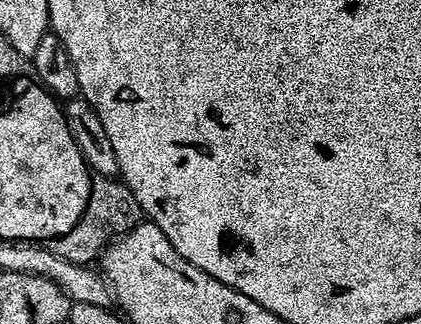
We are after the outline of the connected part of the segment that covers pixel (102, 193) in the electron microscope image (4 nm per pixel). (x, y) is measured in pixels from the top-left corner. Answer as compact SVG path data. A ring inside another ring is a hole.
M95 176L90 183L88 203L76 225L67 233L47 240L45 246L52 251L52 255L60 255L60 259L68 259L77 265L90 265L99 260L102 250L111 241L134 228L143 217L143 211L136 203L136 195L132 195L123 181L118 177Z

